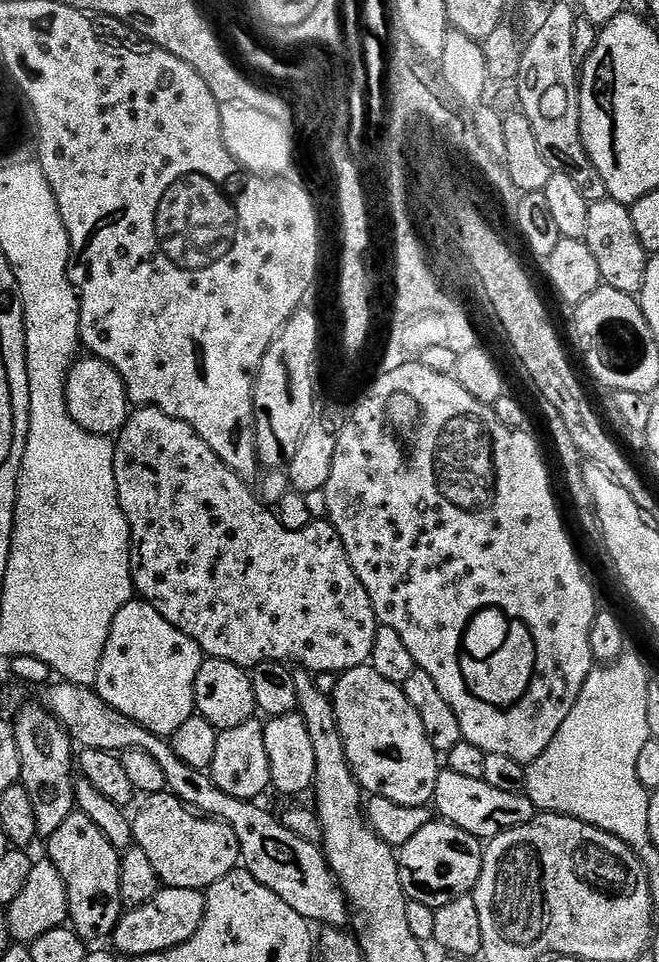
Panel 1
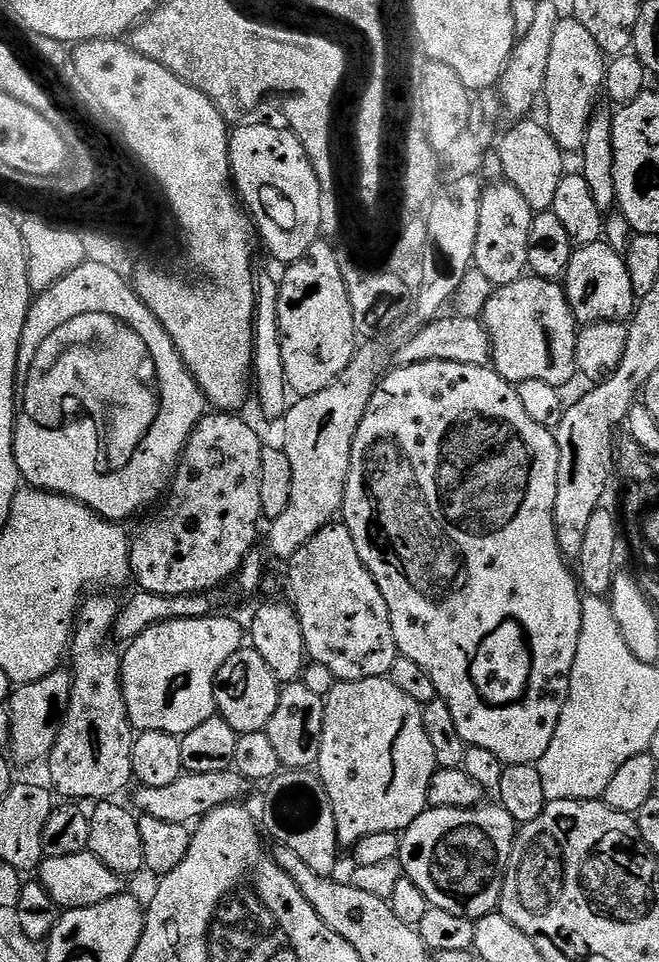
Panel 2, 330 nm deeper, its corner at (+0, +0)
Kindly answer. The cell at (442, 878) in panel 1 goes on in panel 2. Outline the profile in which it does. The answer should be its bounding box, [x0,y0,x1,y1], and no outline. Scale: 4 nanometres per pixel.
[398,802,518,921]

